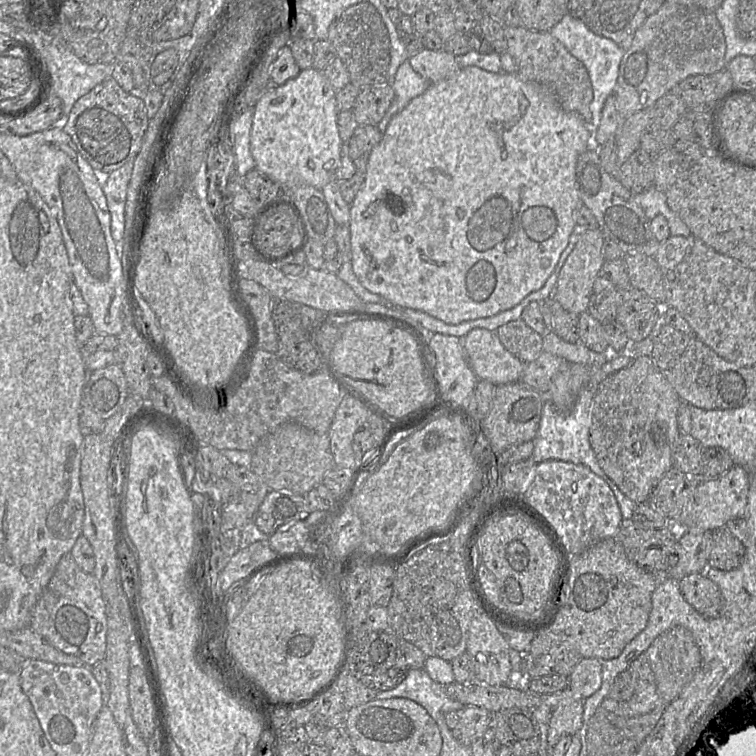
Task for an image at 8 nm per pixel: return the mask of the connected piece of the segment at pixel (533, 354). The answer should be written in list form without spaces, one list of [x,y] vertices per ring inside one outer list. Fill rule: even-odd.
[[[521,319],[500,326],[496,334],[503,346],[525,364],[535,360],[543,352],[543,336]]]

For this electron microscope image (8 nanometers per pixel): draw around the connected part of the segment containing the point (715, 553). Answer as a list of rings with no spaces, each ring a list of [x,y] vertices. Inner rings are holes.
[[[725,529],[713,531],[709,567],[722,571],[734,570],[743,563],[745,552],[743,543]]]

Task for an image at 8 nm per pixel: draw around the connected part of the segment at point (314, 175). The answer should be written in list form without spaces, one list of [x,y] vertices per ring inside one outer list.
[[[313,67],[301,70],[295,78],[283,85],[268,87],[255,105],[250,134],[250,151],[256,168],[284,189],[313,186],[321,190],[327,183],[335,180],[335,171],[341,162],[343,145],[337,125],[336,92],[322,71]]]

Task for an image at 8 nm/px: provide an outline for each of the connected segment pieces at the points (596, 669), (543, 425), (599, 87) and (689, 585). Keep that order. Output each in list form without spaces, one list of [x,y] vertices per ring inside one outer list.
[[[581,658],[568,676],[568,688],[585,699],[595,693],[602,683],[602,664],[596,658]]]
[[[615,355],[602,366],[594,368],[589,382],[580,391],[572,409],[568,412],[560,412],[551,402],[545,402],[541,413],[538,432],[532,440],[534,451],[531,456],[535,463],[541,463],[548,460],[561,460],[589,468],[594,474],[602,478],[613,491],[624,522],[631,521],[636,504],[627,498],[602,470],[591,447],[589,434],[592,423],[594,396],[599,384],[608,376],[629,366],[634,358],[635,357],[631,357],[630,355]]]
[[[569,13],[564,15],[549,32],[560,41],[568,52],[577,58],[588,71],[593,90],[593,99],[590,104],[591,120],[590,123],[588,123],[592,134],[592,130],[596,130],[600,124],[601,111],[606,98],[614,93],[619,73],[619,65],[625,51],[612,40],[594,34],[582,21],[572,17]]]
[[[691,574],[680,580],[685,600],[703,617],[716,618],[723,608],[719,587],[702,574]]]

